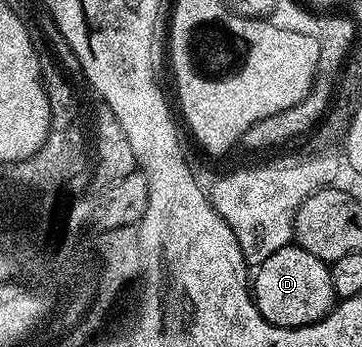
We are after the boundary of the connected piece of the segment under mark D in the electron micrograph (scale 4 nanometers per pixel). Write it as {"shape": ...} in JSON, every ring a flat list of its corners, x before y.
{"shape":[[288,246,277,250,254,269,253,295,261,318,265,318,273,326,282,328,300,328,315,324,325,319,337,303,337,297,331,285,330,267,325,266,321,258,309,254,309,250,298,246]]}

